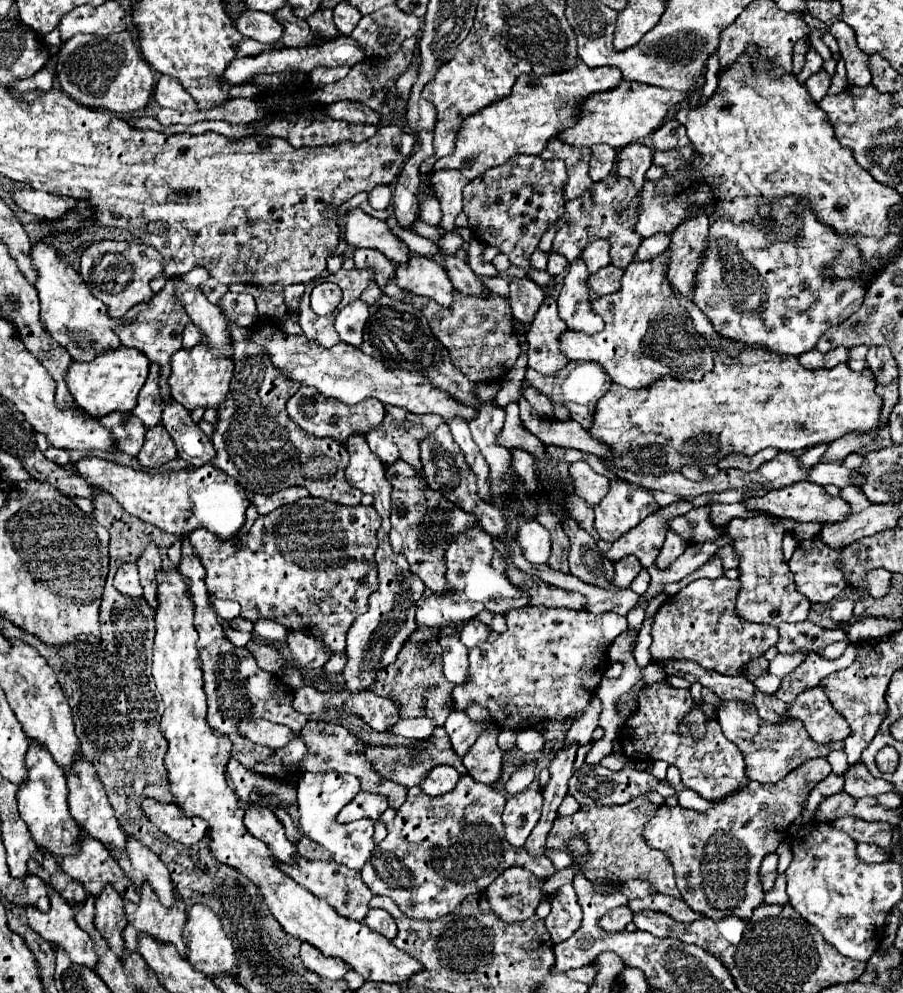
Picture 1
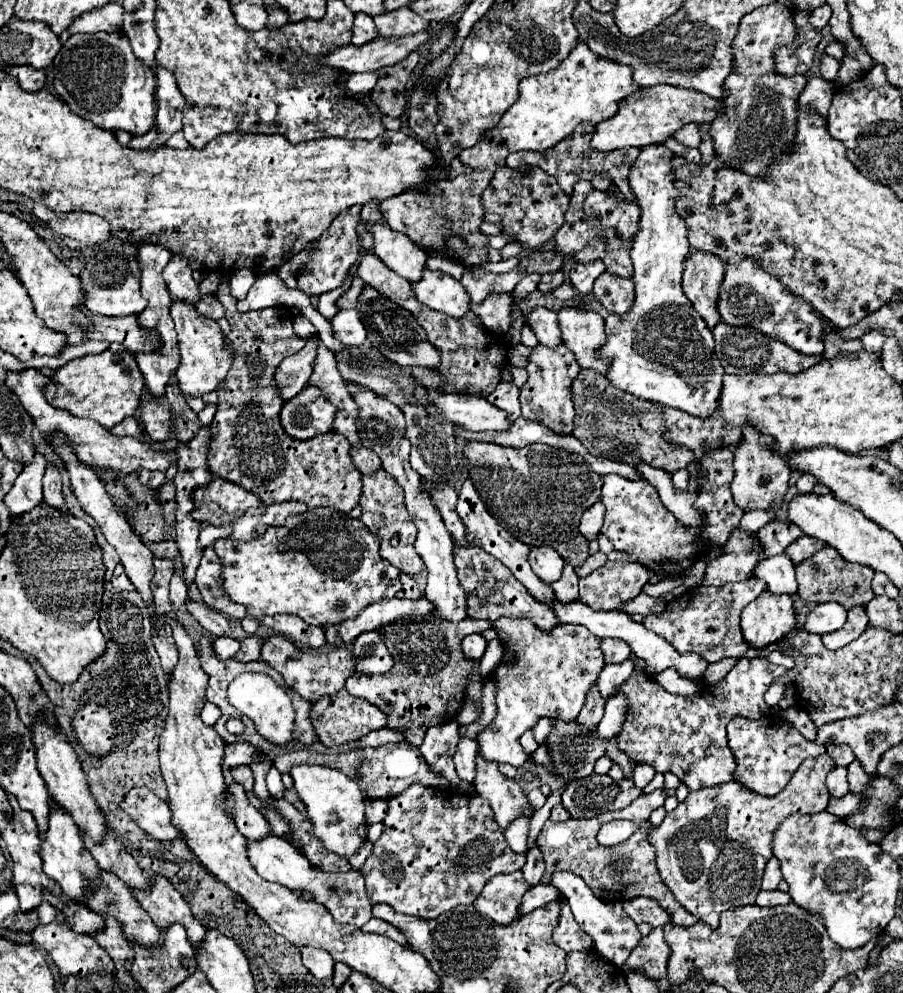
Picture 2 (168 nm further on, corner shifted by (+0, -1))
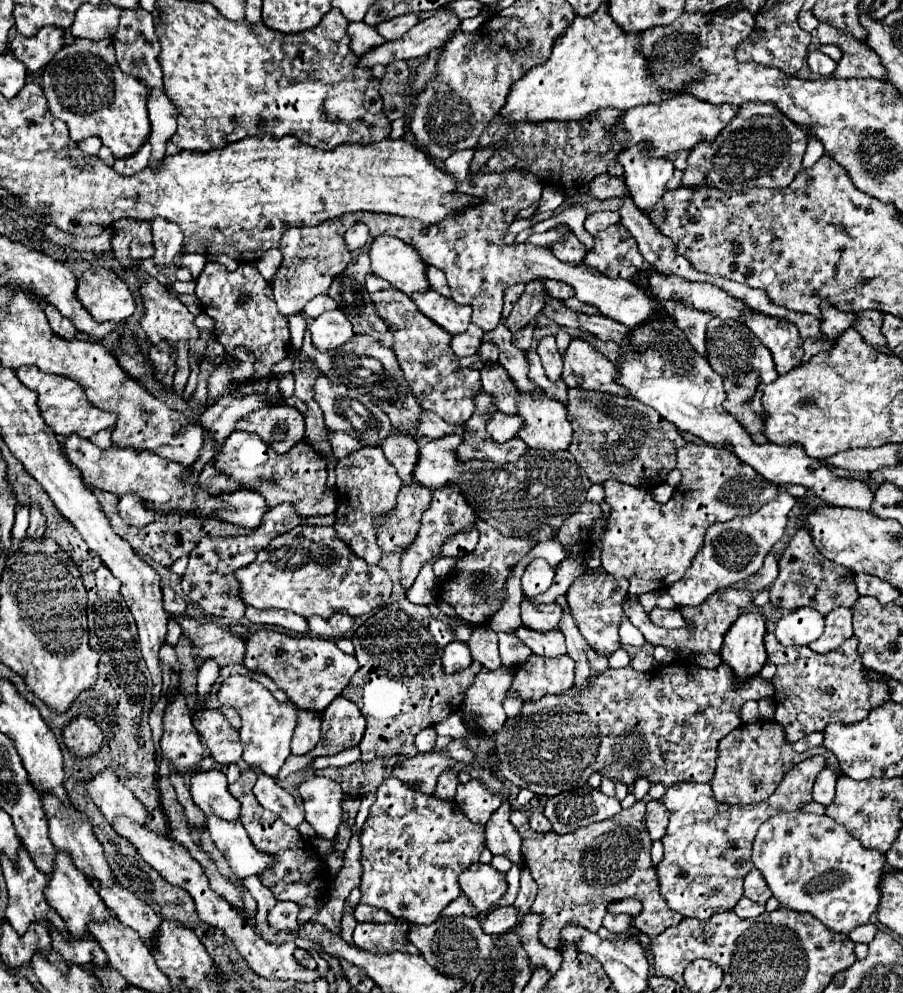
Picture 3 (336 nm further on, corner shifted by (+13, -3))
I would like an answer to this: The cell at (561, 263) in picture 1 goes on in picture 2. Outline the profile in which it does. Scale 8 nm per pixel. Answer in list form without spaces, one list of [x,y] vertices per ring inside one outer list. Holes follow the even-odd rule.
[[[559,270],[559,272],[555,272],[555,274],[543,274],[537,290],[543,292],[543,294],[551,294],[563,280],[565,280],[565,272],[563,272],[563,270]]]

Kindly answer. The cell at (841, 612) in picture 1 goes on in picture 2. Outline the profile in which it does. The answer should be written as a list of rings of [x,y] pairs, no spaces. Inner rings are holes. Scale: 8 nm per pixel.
[[[823,602],[823,604],[817,604],[807,614],[803,630],[823,636],[823,634],[839,630],[845,624],[845,620],[847,620],[847,610],[841,604],[837,604],[837,602]]]

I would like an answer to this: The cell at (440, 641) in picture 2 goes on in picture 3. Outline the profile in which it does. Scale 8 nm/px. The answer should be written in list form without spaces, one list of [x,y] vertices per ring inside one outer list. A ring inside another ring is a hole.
[[[406,598],[372,610],[372,614],[360,622],[352,634],[360,668],[342,690],[342,696],[352,700],[368,720],[360,742],[360,760],[368,762],[392,754],[416,756],[414,736],[442,722],[448,714],[458,712],[464,690],[482,664],[472,662],[466,670],[446,674],[442,654],[452,640],[454,630],[450,626],[438,622],[426,606],[416,606]]]

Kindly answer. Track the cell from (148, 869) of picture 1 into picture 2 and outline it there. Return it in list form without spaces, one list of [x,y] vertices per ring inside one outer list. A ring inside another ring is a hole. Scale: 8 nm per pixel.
[[[155,876],[151,880],[149,892],[133,892],[133,896],[139,900],[139,904],[145,908],[145,912],[151,916],[159,930],[169,928],[169,924],[183,924],[189,942],[195,948],[201,946],[207,930],[199,920],[195,920],[189,904],[169,880],[165,880],[163,876]]]

